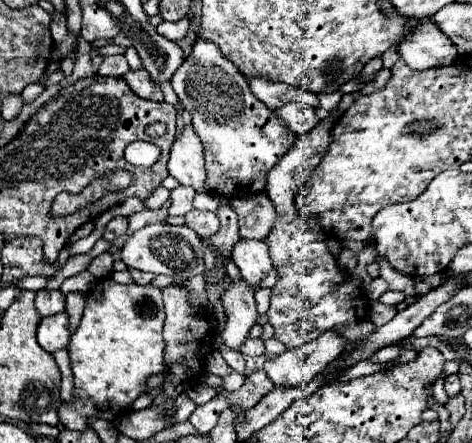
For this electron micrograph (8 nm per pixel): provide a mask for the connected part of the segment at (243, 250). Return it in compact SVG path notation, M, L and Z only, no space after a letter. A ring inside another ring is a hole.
M239 240L231 254L241 276L255 288L273 268L265 240Z

